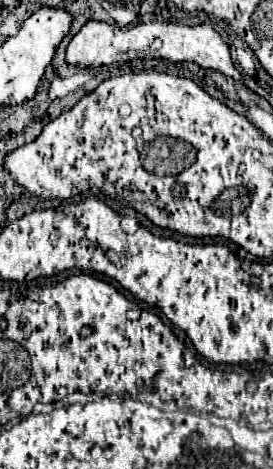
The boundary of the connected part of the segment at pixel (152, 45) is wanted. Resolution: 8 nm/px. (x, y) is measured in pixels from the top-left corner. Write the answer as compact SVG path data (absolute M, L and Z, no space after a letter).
M87 22L67 46L67 62L73 66L107 66L113 62L129 62L135 58L165 58L171 62L195 62L201 68L211 68L241 80L241 72L233 66L229 46L209 24L175 24L175 22L149 22L129 28L111 26L107 22Z

